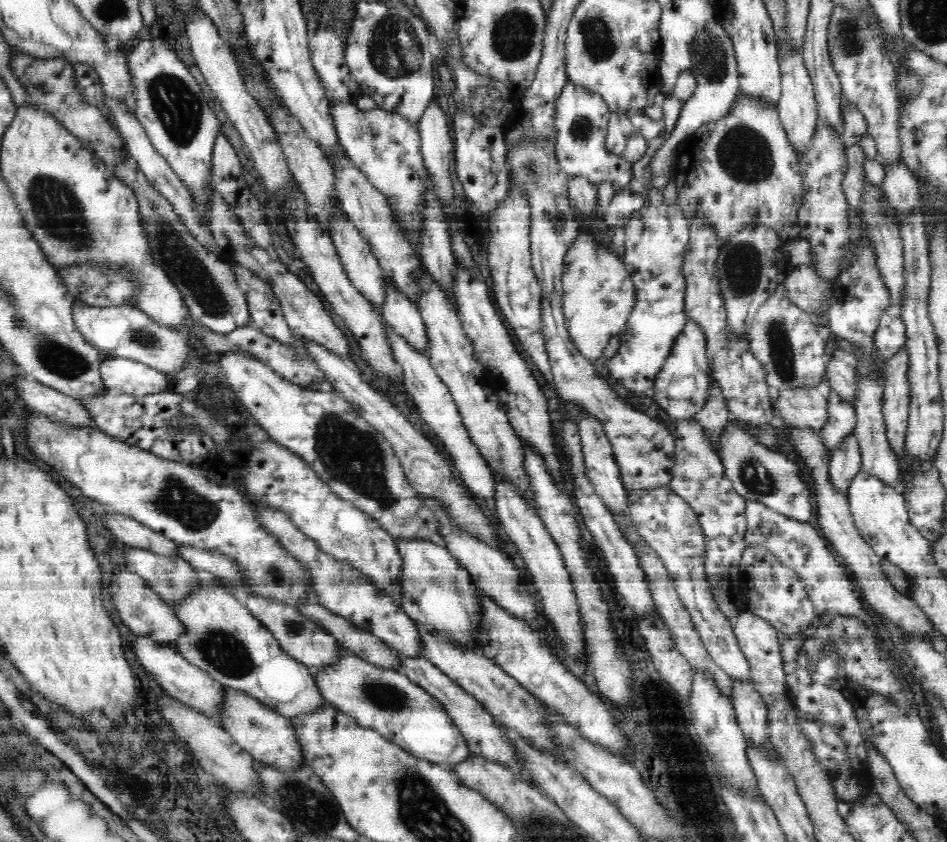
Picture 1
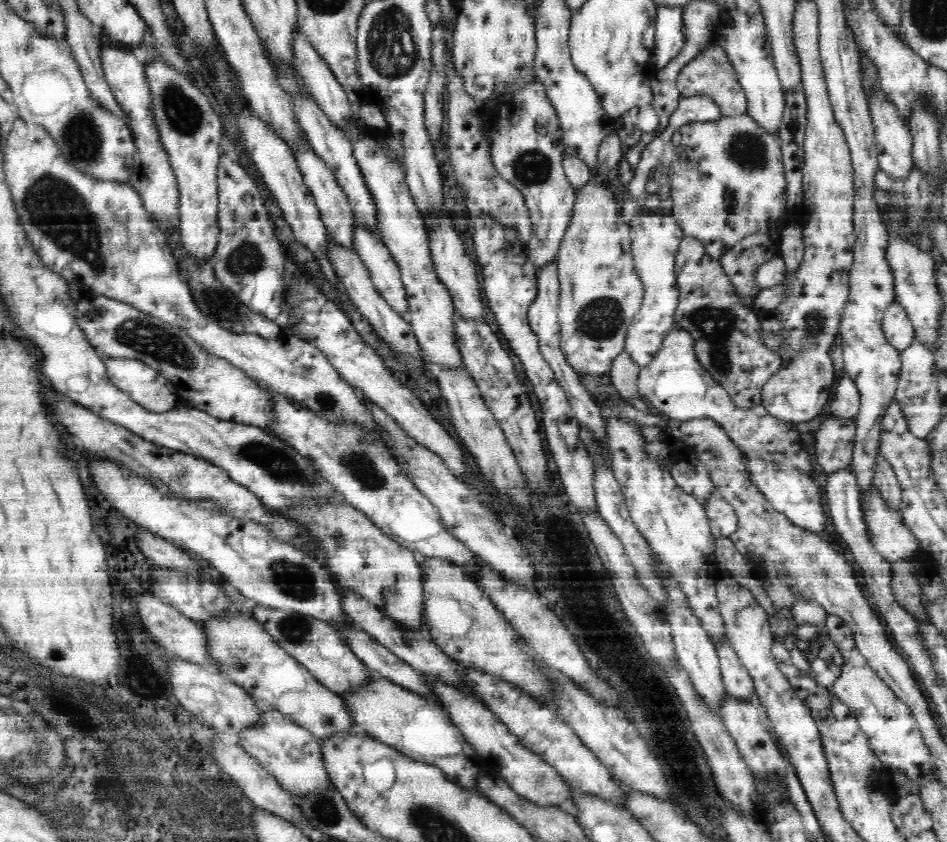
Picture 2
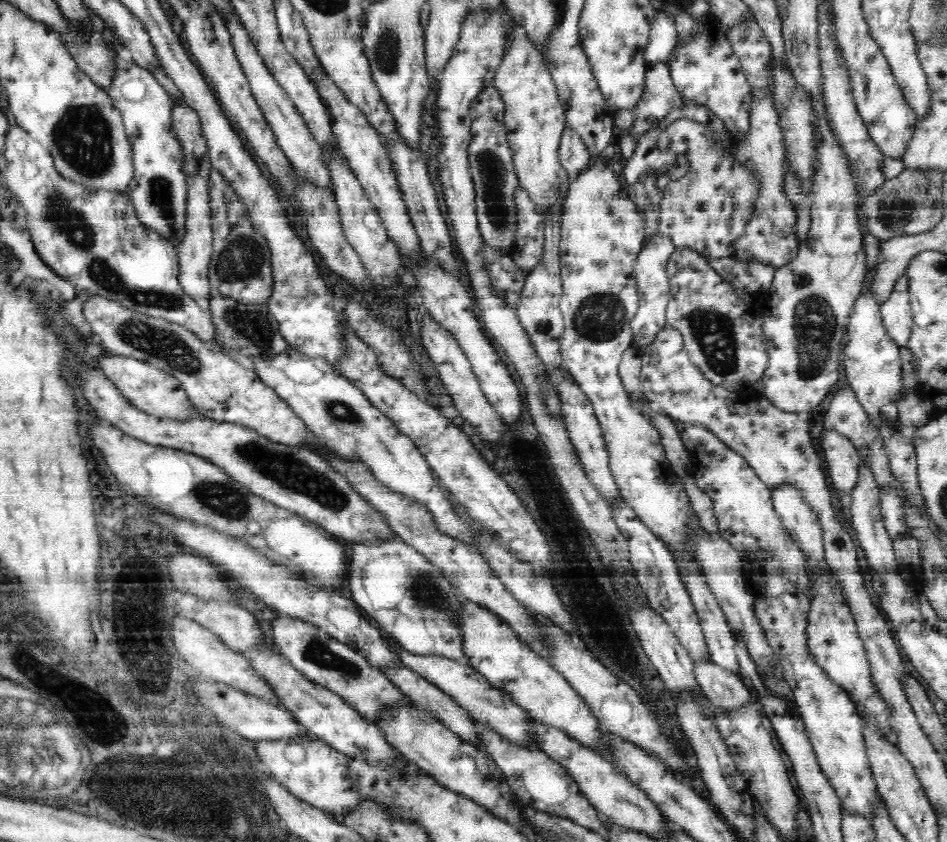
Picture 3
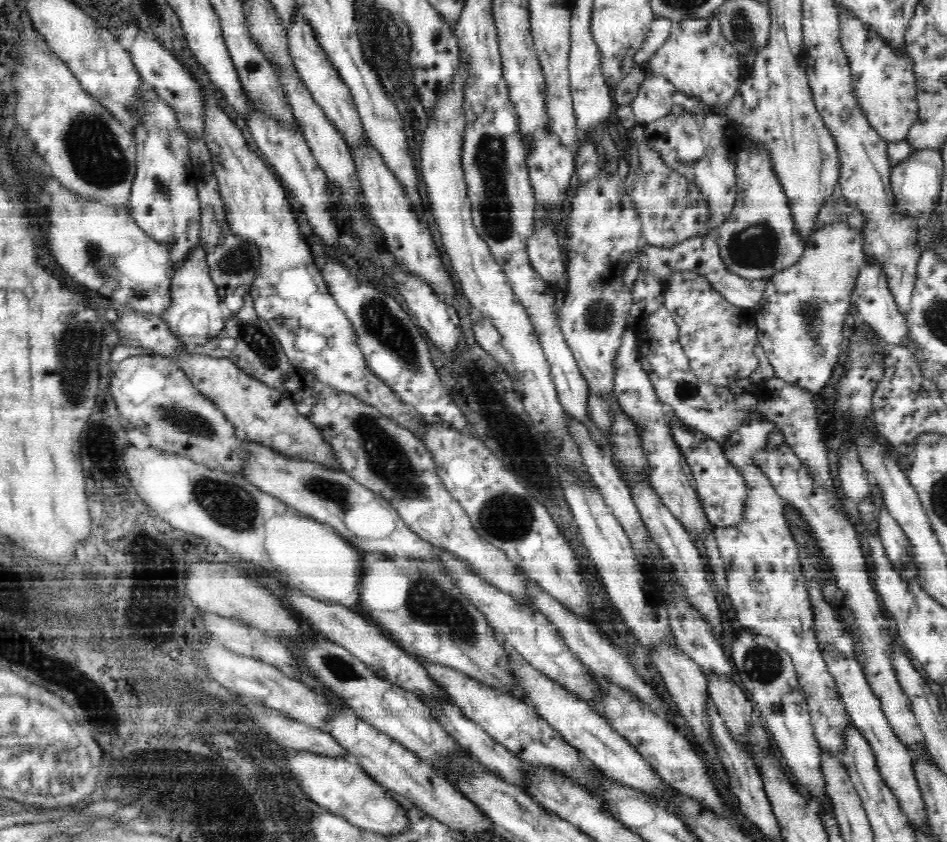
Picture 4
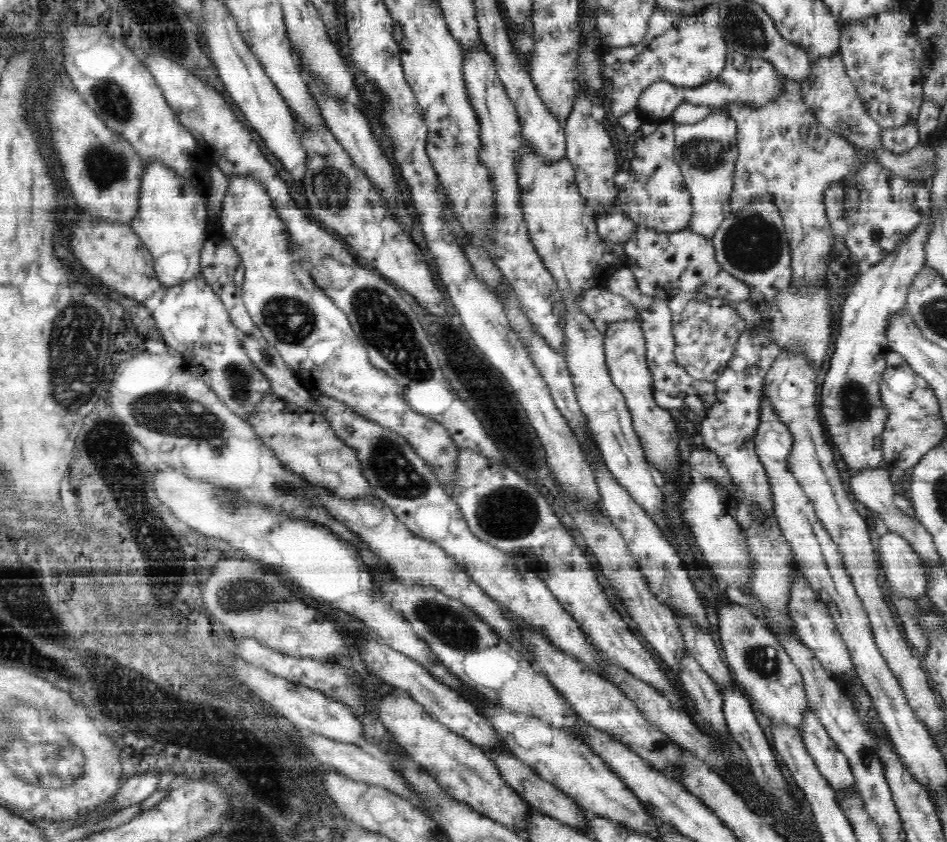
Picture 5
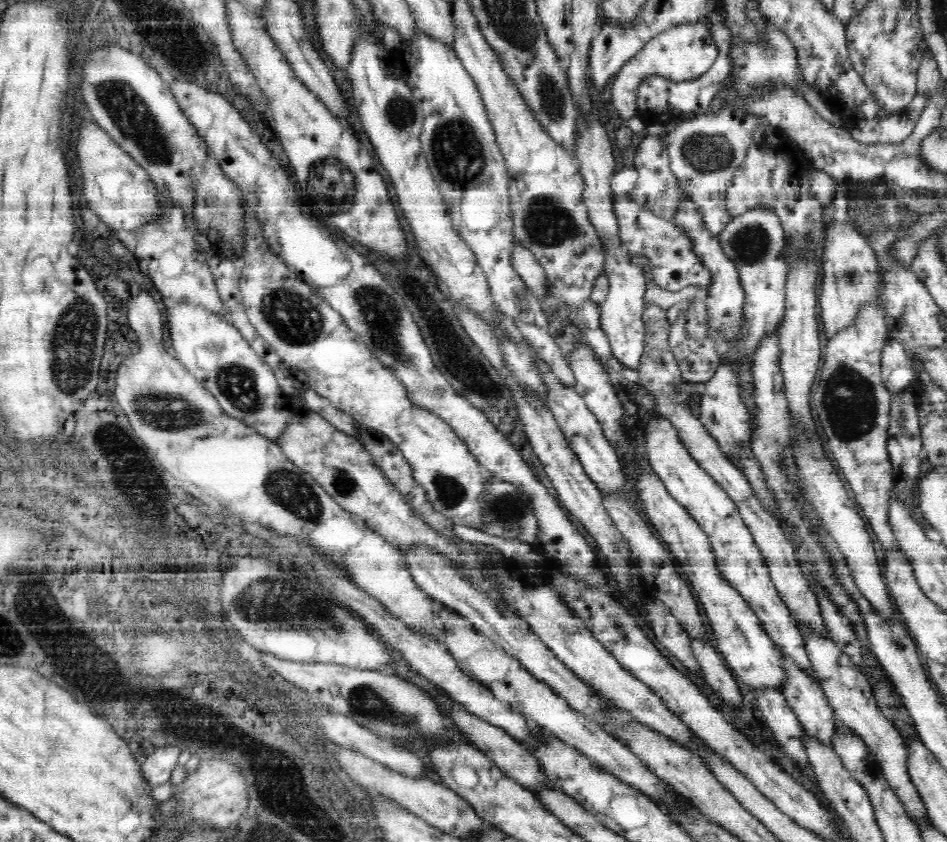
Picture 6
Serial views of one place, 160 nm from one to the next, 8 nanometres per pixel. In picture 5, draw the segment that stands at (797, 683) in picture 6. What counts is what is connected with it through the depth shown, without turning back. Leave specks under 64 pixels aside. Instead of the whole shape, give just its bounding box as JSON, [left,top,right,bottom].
[799,707,855,793]

